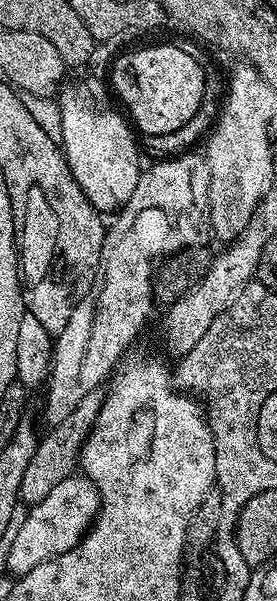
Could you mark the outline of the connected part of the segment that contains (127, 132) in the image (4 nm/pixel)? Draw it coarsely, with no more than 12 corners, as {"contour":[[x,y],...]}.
{"contour":[[58,91],[61,149],[89,204],[118,211],[141,173],[130,123]]}

